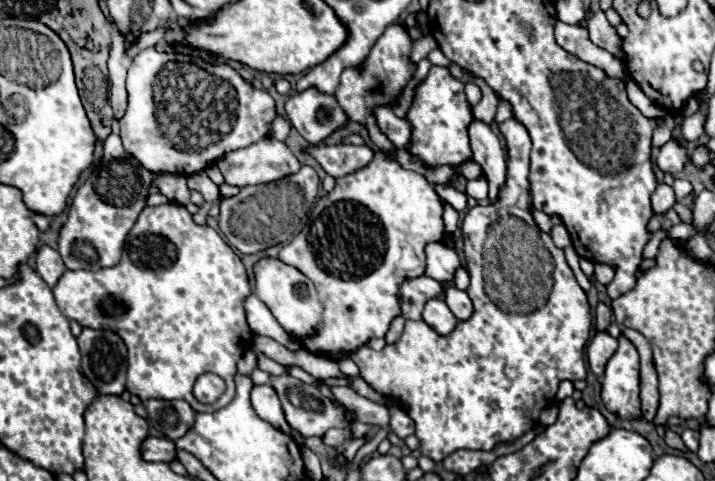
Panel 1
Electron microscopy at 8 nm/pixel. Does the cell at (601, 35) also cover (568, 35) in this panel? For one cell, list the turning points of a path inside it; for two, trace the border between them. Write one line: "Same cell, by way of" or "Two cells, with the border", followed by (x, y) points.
Two cells, with the border (584, 25), (586, 31), (588, 31), (589, 40), (593, 44), (607, 52), (612, 52), (619, 60), (623, 61)

